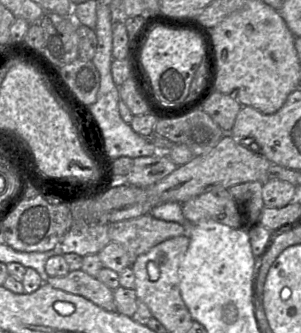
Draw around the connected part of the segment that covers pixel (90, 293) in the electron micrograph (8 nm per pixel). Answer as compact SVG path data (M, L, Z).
M81 269L70 271L62 277L48 277L44 283L55 289L82 296L106 311L117 312L113 290Z

